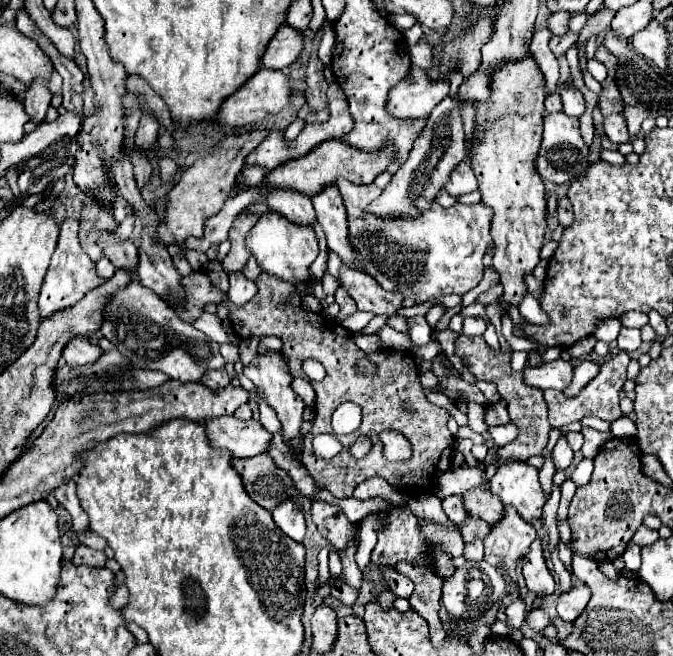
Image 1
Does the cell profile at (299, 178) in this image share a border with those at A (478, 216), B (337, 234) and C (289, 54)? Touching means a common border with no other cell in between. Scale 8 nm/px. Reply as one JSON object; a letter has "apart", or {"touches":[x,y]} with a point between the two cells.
{"A":{"touches":[352,182]},"B":{"touches":[323,188]},"C":"apart"}

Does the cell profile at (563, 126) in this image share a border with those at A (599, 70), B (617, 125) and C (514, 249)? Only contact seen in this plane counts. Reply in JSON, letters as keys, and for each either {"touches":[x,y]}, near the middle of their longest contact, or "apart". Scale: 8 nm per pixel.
{"A":"apart","B":"apart","C":{"touches":[539,148]}}

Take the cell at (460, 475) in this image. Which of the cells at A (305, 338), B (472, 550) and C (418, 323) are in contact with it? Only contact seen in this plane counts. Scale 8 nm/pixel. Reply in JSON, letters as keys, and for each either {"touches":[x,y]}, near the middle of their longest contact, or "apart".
{"A":{"touches":[444,472]},"B":"apart","C":"apart"}

